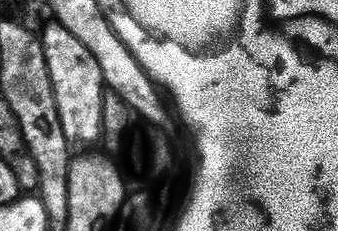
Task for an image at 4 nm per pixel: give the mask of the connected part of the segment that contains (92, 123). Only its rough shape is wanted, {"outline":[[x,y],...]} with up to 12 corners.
{"outline":[[61,23],[41,31],[68,141],[99,143],[101,66]]}

